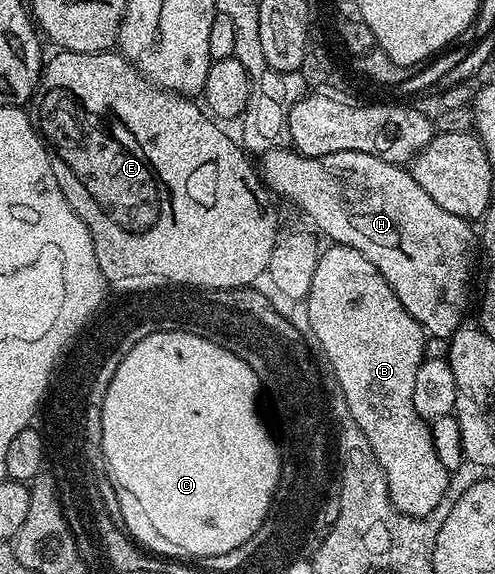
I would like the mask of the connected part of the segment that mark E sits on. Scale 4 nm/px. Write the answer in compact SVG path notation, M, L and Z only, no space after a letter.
M115 50L98 53L74 53L73 51L55 52L52 60L43 64L40 81L36 85L34 98L30 107L34 112L44 148L48 150L50 165L54 169L54 177L58 177L58 185L74 213L86 225L90 237L94 241L94 257L98 261L101 276L108 283L114 281L131 281L134 279L168 279L186 287L211 289L214 287L247 287L255 284L256 278L263 276L268 270L270 253L274 253L274 245L278 238L276 232L276 207L273 196L264 185L260 172L247 159L245 148L236 143L223 131L215 118L206 114L205 108L189 96L178 95L175 91L167 91L157 83L151 83L140 70Z

